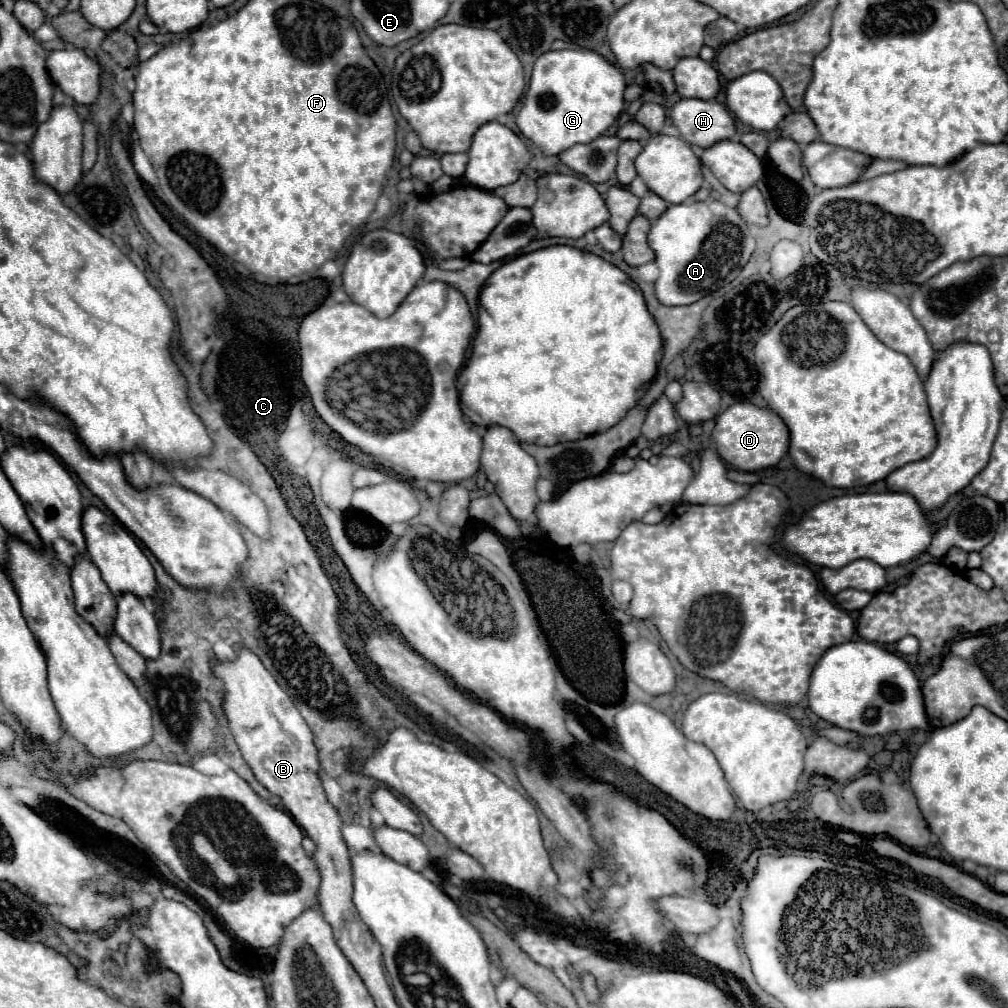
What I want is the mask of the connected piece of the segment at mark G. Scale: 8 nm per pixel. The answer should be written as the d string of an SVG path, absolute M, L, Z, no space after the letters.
M547 51L533 65L529 91L517 115L519 131L545 155L559 155L571 145L591 143L621 115L623 91L621 71L595 51Z

